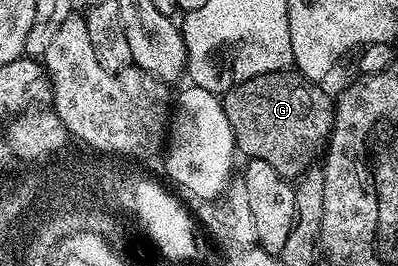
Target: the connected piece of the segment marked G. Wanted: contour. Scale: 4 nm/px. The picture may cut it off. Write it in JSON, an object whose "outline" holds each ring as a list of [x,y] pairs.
{"outline":[[[276,71],[275,73],[263,73],[259,77],[242,79],[232,84],[234,87],[223,95],[227,121],[231,121],[231,133],[238,152],[245,154],[246,160],[262,159],[275,169],[275,173],[284,175],[286,179],[293,181],[300,176],[306,167],[314,162],[313,159],[322,154],[326,146],[329,131],[333,127],[334,100],[324,91],[324,86],[310,83],[302,75]]]}

